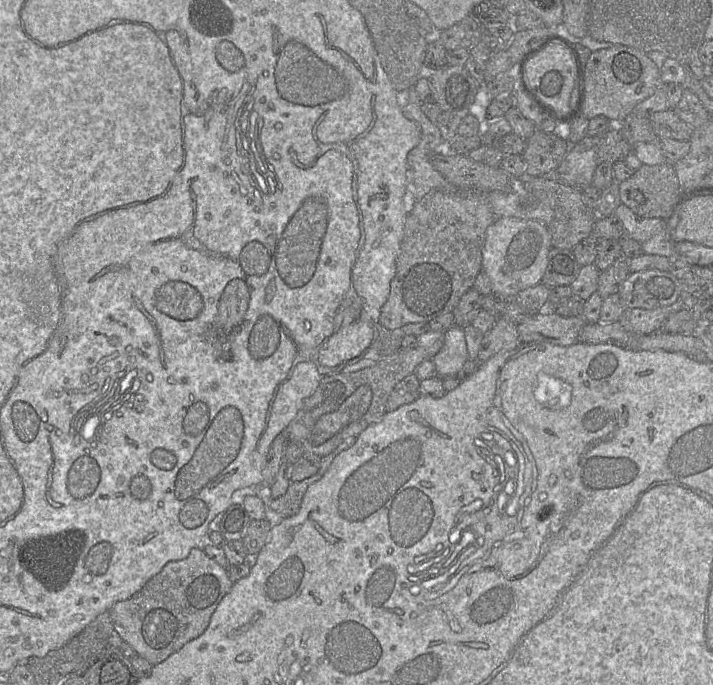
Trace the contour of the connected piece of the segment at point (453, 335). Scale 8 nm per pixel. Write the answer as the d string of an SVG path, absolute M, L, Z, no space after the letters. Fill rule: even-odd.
M454 325L444 333L443 346L432 357L438 377L456 376L467 360L464 330Z

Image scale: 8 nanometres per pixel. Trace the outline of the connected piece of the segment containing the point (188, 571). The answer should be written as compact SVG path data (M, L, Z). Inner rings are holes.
M193 548L186 558L168 562L136 594L116 602L109 610L113 628L125 643L131 645L137 655L154 666L205 631L217 605L232 585L227 569L209 558L203 548Z

